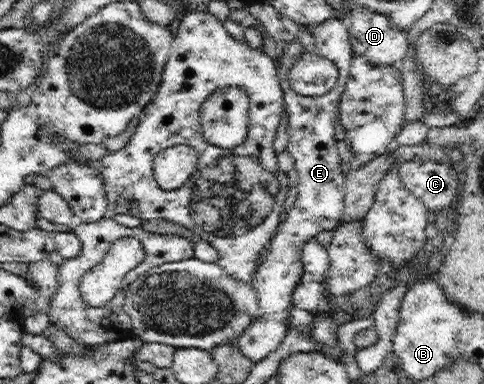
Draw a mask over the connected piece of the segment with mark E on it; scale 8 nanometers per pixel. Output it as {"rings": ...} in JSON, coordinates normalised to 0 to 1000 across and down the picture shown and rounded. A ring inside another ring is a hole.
{"rings":[[[684,44],[655,70],[632,70],[632,76],[649,102],[655,138],[696,167],[700,201],[692,227],[667,247],[618,247],[601,232],[595,180],[607,148],[624,135],[624,115],[616,102],[601,104],[585,120],[587,143],[570,156],[570,193],[583,227],[587,292],[595,305],[591,391],[610,419],[618,479],[607,536],[591,552],[589,573],[560,625],[556,656],[531,695],[521,727],[521,745],[535,776],[537,823],[506,857],[506,867],[490,891],[502,927],[525,945],[550,935],[560,917],[566,917],[595,867],[597,802],[605,794],[603,758],[626,711],[624,643],[638,625],[651,622],[651,612],[661,602],[692,599],[711,542],[715,438],[694,380],[692,315],[700,302],[700,268],[717,208],[723,203],[723,169],[731,146],[721,107],[719,60]]]}

